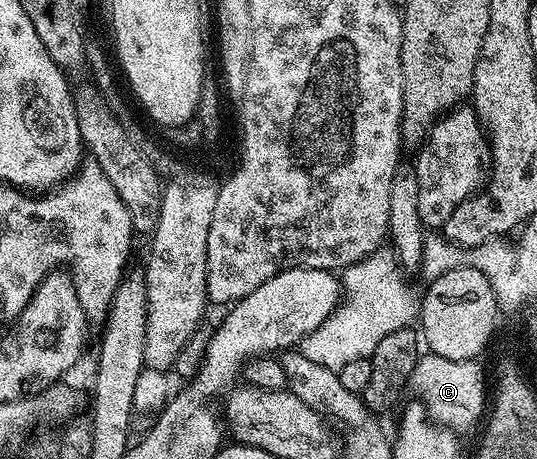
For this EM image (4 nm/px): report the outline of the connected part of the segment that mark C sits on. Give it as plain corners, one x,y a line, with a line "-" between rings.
428,352
420,356
409,382
410,388
419,389
418,400
427,408
427,415
444,429
467,429
475,420
482,418
489,401
488,390
483,390
483,369
478,360
454,361

